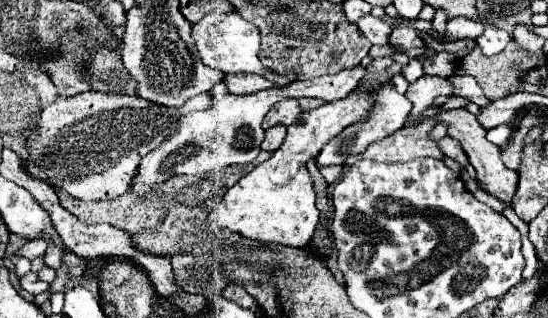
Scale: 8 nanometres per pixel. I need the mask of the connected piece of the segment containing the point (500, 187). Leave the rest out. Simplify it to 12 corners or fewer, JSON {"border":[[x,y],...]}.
{"border":[[466,109],[440,113],[484,191],[510,203],[518,173]]}

